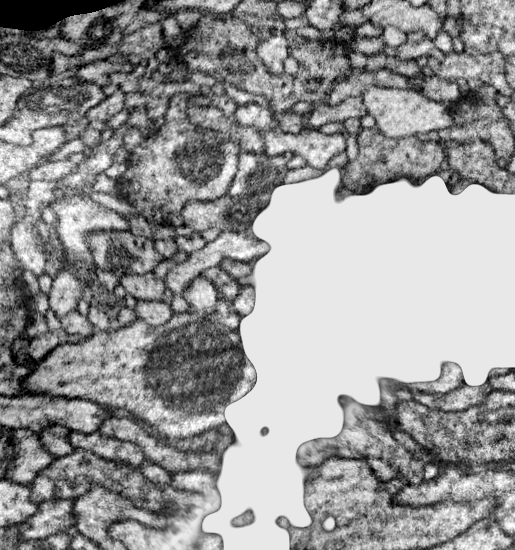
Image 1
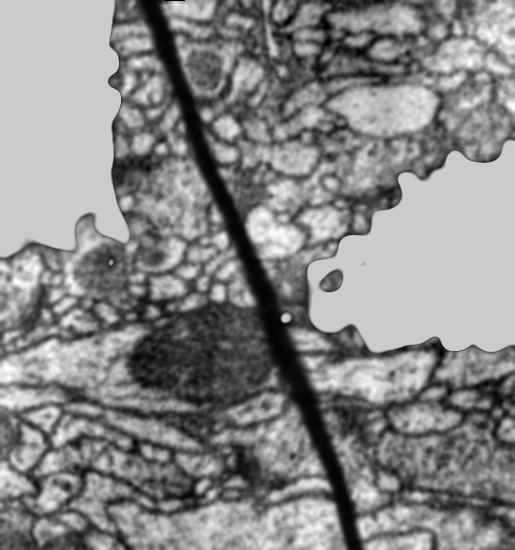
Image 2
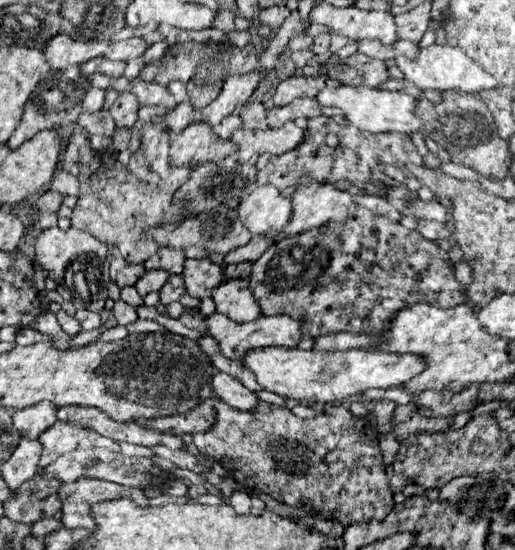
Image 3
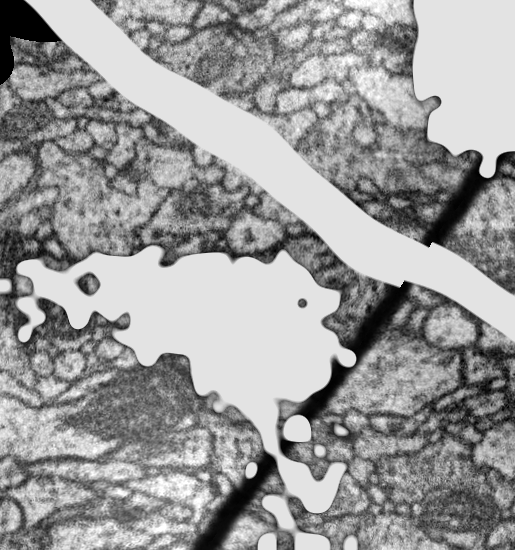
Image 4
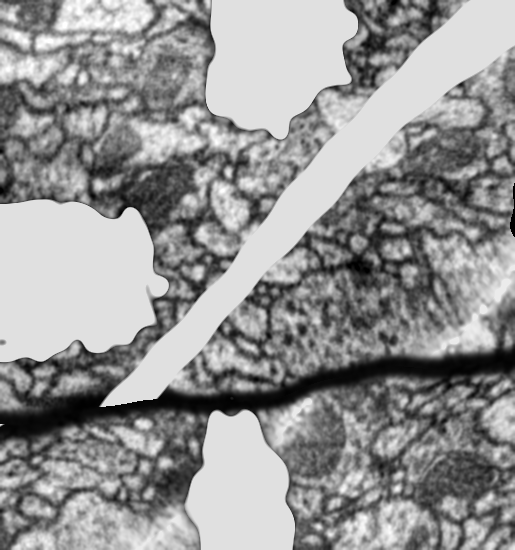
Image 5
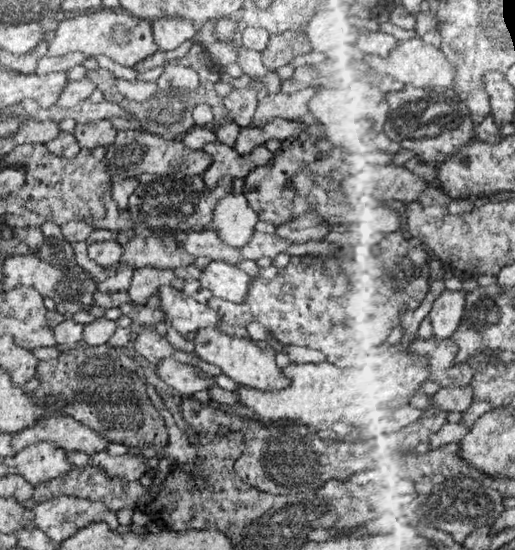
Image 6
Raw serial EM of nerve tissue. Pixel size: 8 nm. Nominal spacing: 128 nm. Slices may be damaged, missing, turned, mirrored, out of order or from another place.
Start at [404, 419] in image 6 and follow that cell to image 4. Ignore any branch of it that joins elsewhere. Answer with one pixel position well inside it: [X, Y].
[385, 424]

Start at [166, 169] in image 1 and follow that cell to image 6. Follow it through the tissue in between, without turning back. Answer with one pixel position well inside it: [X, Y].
[61, 191]

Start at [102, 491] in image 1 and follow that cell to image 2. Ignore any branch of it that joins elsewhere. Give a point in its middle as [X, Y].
[99, 489]

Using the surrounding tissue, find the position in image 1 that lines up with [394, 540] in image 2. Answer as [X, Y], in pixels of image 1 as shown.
[424, 515]

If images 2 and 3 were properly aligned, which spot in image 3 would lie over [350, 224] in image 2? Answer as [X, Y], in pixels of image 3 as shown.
[358, 204]

